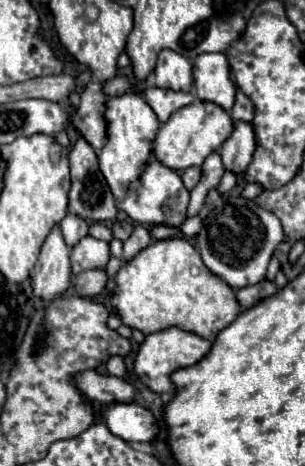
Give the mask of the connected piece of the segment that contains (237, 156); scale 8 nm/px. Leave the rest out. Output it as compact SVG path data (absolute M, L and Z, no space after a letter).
M236 122L232 136L222 144L222 150L218 152L226 170L234 172L236 176L244 174L244 170L252 162L252 154L256 152L256 138L252 126L246 122Z

